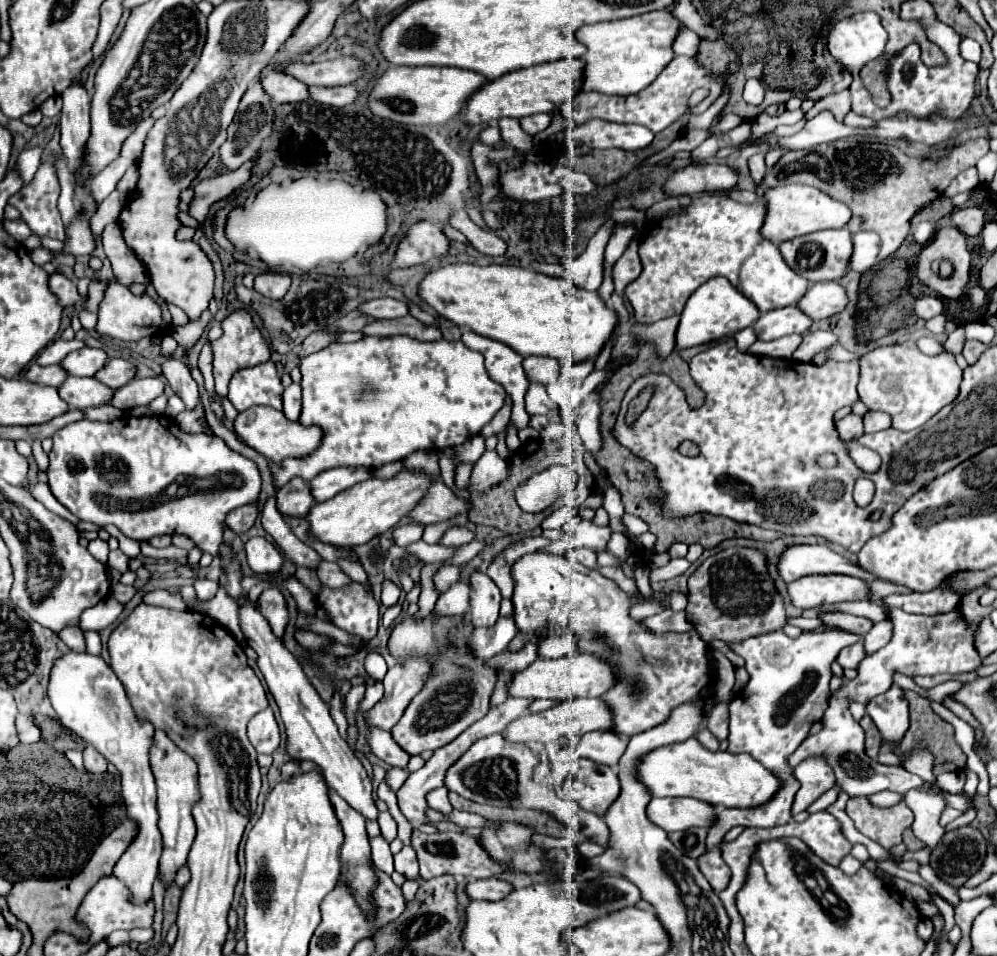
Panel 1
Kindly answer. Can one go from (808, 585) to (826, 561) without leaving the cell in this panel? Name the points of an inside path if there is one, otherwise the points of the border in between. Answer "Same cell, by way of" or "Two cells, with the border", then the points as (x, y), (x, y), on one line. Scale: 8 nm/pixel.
Two cells, with the border (788, 583), (796, 582), (797, 580), (803, 578), (803, 576), (812, 576), (815, 574), (840, 574), (860, 578), (861, 580), (867, 581), (869, 583)

